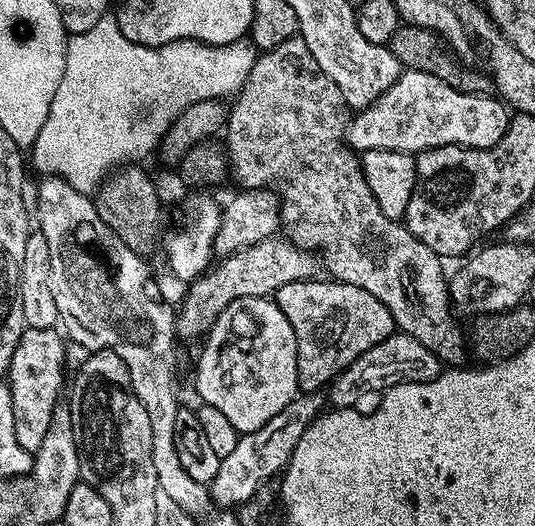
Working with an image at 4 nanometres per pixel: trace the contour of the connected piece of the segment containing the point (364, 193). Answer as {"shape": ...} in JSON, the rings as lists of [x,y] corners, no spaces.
{"shape":[[[299,37],[287,39],[282,41],[282,45],[257,54],[254,62],[249,66],[246,81],[235,96],[234,102],[236,104],[231,104],[226,120],[226,133],[228,131],[226,148],[231,178],[233,180],[236,178],[240,182],[239,186],[244,189],[271,189],[275,192],[280,200],[280,227],[282,228],[283,238],[287,239],[289,243],[293,243],[295,247],[313,253],[318,252],[319,258],[322,260],[323,270],[325,267],[332,274],[329,276],[335,282],[358,285],[362,289],[366,289],[366,293],[371,293],[373,297],[378,297],[378,301],[382,301],[382,305],[386,305],[386,309],[390,309],[397,328],[403,334],[414,337],[414,341],[426,345],[426,349],[430,349],[430,353],[434,353],[440,358],[441,364],[447,365],[452,369],[463,368],[467,364],[464,362],[467,361],[468,355],[470,356],[470,347],[466,342],[465,328],[463,331],[456,324],[457,316],[450,306],[448,279],[446,278],[446,271],[444,275],[443,265],[440,264],[443,263],[441,256],[435,255],[420,239],[415,239],[408,232],[403,222],[386,217],[386,213],[382,213],[382,209],[378,209],[378,201],[374,201],[374,193],[370,193],[370,185],[366,185],[364,180],[364,170],[360,168],[360,155],[345,143],[346,132],[350,122],[348,102],[342,97],[338,85],[334,85],[334,81],[330,81],[330,77],[326,77],[326,73],[322,73],[318,61],[314,61],[314,53],[310,53],[310,49],[306,49],[306,41]]]}

